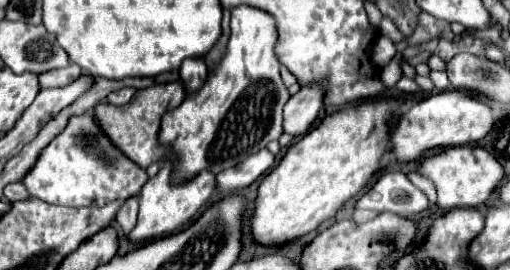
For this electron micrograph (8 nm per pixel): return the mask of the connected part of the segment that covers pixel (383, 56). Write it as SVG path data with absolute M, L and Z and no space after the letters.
M380 35L375 43L375 52L373 52L373 62L377 68L383 69L396 54L396 46L391 40Z

